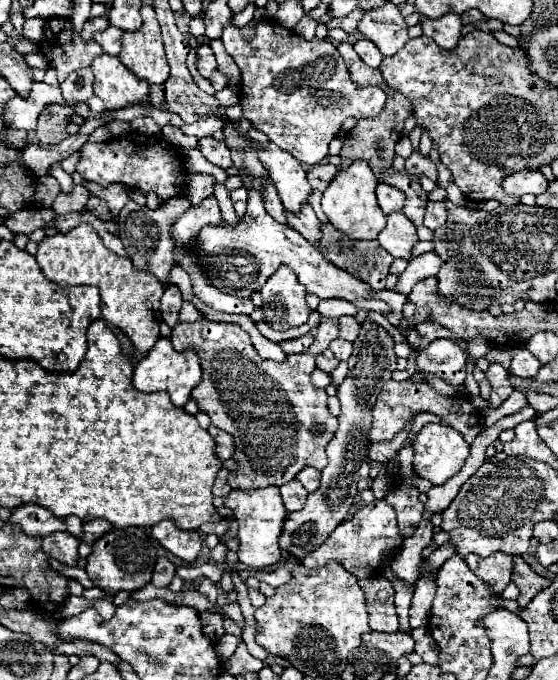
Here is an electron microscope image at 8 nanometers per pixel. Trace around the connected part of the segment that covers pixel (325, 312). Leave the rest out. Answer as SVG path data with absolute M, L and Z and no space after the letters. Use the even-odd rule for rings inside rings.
M324 299L318 305L318 315L324 319L338 319L342 315L356 315L356 307L352 307L352 303L344 303L342 299Z

